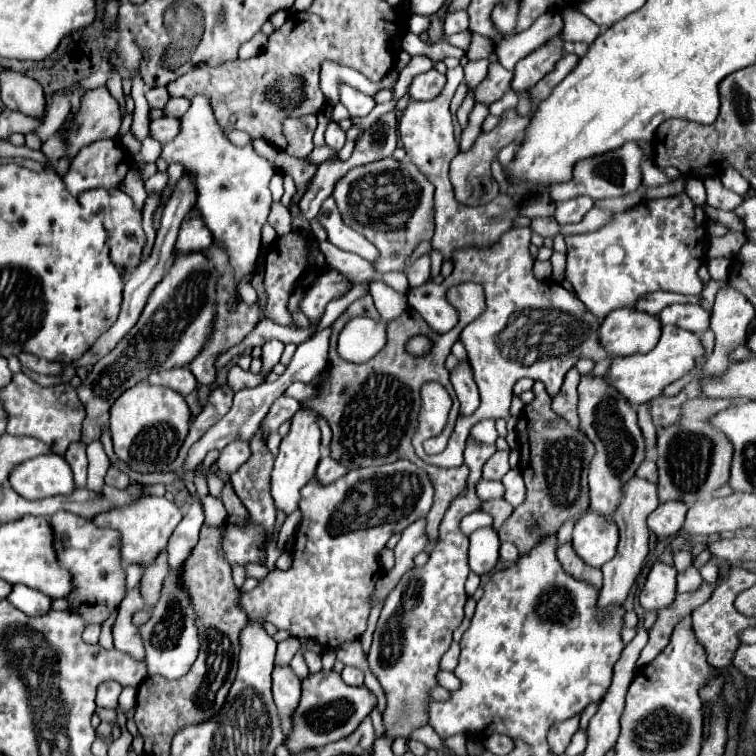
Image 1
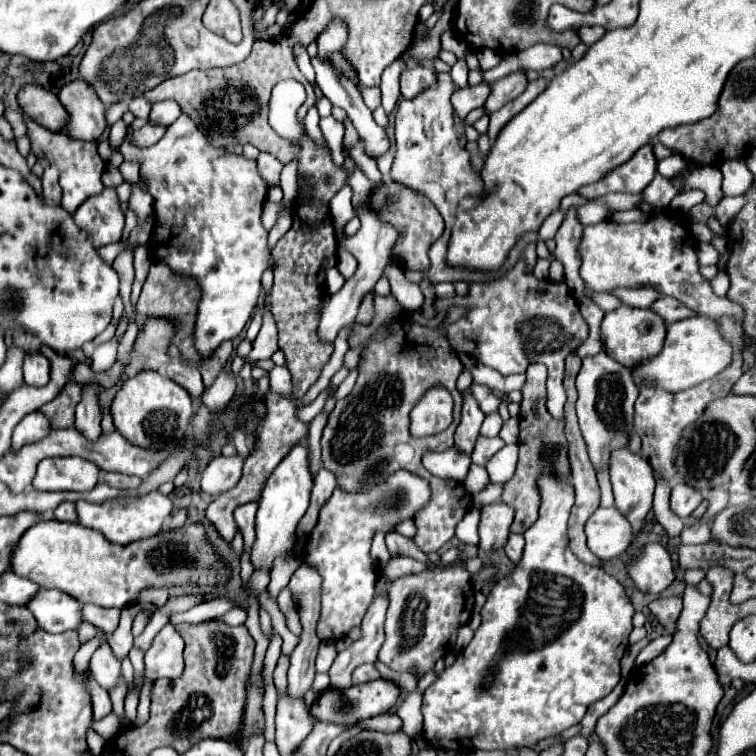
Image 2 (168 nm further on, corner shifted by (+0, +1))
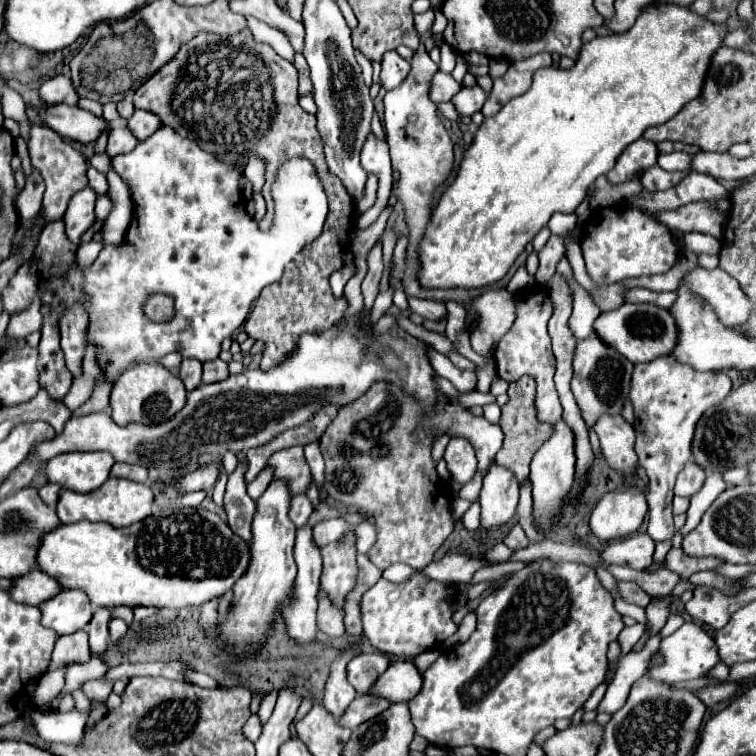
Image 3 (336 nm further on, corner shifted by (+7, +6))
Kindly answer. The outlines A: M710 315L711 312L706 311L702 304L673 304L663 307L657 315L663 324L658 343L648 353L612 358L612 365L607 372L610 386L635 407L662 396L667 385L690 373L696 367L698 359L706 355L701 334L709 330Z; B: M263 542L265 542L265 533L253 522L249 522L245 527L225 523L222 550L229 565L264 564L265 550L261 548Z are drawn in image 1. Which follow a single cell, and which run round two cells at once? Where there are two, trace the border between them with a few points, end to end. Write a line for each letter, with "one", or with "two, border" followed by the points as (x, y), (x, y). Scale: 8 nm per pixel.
A: two, border (663, 324), (674, 324), (700, 334)
B: one

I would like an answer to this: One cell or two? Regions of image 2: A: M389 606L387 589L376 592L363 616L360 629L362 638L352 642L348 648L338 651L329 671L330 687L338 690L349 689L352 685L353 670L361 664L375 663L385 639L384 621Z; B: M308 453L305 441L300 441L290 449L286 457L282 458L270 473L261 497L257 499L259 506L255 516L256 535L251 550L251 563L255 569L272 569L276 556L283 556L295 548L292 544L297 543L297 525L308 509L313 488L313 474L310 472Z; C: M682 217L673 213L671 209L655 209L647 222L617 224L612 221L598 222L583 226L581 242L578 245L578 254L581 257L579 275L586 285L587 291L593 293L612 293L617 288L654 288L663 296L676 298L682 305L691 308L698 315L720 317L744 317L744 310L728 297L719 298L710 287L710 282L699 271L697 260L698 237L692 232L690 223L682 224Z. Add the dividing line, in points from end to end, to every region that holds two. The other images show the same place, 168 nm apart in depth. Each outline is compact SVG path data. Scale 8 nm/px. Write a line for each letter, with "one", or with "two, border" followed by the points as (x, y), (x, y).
A: one
B: one
C: one

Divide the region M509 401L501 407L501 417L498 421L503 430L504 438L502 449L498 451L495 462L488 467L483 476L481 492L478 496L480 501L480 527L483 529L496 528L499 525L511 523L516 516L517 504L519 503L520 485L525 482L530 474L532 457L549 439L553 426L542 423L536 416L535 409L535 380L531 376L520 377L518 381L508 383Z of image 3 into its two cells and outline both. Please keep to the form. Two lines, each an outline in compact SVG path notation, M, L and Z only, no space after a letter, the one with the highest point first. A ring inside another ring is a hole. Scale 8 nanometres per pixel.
M531 376L520 377L518 381L508 384L509 390L506 393L509 395L509 401L501 407L501 417L498 421L499 427L503 430L504 438L502 449L498 451L495 462L504 468L509 468L515 474L516 480L523 483L530 474L532 457L538 448L541 448L543 443L549 439L554 425L542 423L536 416L534 404L536 385Z
M491 464L483 476L480 501L480 527L496 528L499 525L511 523L516 516L519 503L521 482L509 468Z

